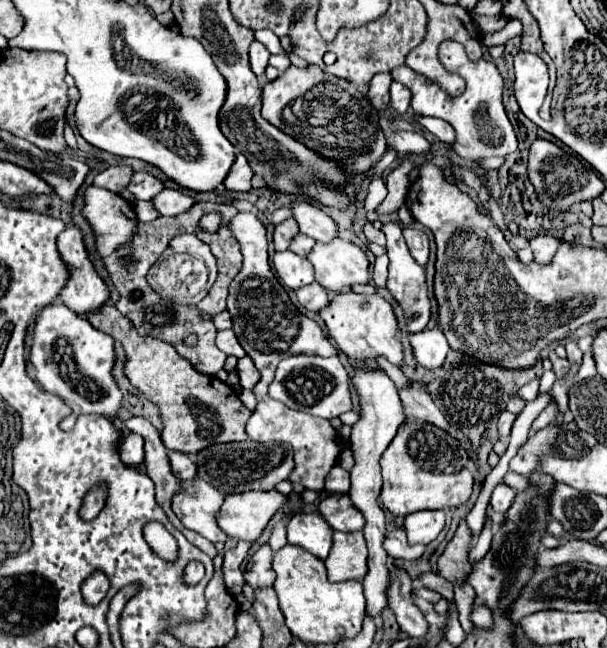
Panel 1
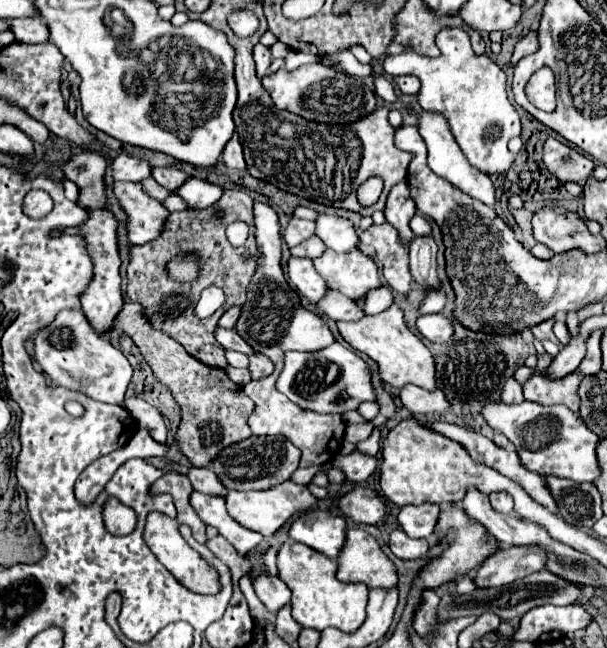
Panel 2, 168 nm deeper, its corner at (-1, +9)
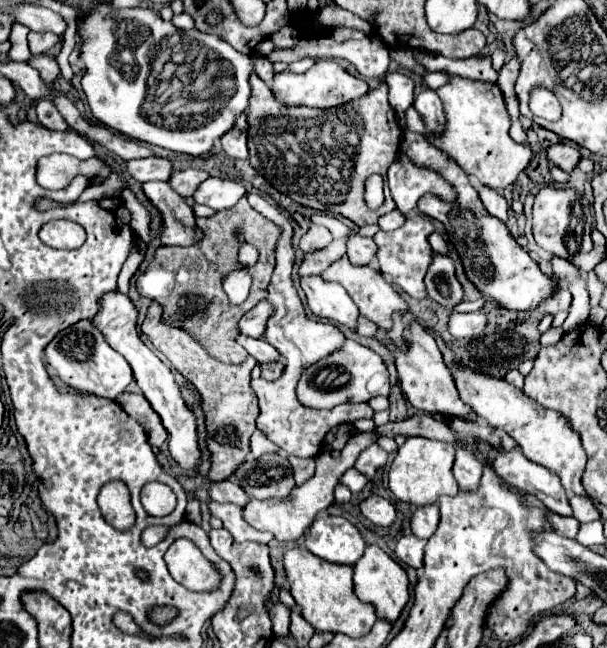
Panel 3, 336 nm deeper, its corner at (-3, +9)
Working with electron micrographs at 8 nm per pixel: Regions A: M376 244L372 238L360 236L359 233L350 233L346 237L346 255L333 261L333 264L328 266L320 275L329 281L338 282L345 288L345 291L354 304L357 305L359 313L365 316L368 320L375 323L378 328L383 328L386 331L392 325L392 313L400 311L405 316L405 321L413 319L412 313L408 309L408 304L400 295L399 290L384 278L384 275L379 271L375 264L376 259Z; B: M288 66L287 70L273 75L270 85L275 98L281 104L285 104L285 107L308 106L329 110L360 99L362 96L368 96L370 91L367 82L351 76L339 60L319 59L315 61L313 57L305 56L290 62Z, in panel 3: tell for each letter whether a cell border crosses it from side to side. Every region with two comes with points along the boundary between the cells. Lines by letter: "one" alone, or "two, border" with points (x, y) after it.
A: two, border (346, 255), (353, 263), (358, 265), (372, 265)
B: two, border (316, 61), (311, 67), (298, 73), (287, 69)

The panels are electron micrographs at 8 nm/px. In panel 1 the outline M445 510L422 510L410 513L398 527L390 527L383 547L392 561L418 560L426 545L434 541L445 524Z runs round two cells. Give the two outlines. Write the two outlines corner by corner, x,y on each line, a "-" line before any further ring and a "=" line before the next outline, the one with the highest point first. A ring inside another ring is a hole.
422,510
410,513
401,524
406,529
409,545
428,545
442,532
445,524
445,510
=
398,524
398,527
394,527
394,529
392,527
388,529
383,547
392,561
418,560
426,549
423,544
409,545
406,529
402,524

